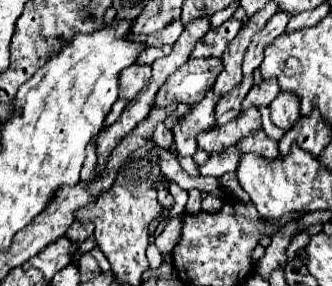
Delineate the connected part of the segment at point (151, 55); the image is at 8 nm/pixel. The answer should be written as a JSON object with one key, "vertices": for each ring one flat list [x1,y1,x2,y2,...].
{"vertices":[[166,45,166,47,146,47,140,57,138,57,138,65,152,65,158,57,164,57,164,55,170,55,172,51,172,45]]}

